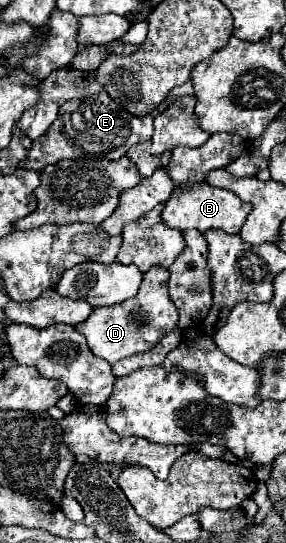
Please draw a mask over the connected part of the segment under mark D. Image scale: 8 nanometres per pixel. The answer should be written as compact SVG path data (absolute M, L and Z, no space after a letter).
M154 265L150 271L144 273L144 279L136 297L120 305L96 307L84 323L76 325L78 333L86 337L88 347L96 357L106 359L108 363L116 363L124 357L146 353L164 337L164 333L176 329L178 313L168 295L168 275L170 273L166 267Z

